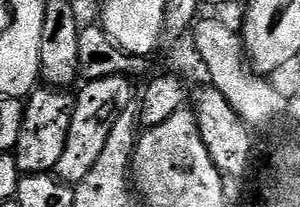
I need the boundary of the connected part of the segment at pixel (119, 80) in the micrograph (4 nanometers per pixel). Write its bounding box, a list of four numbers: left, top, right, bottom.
[54,77,132,187]

